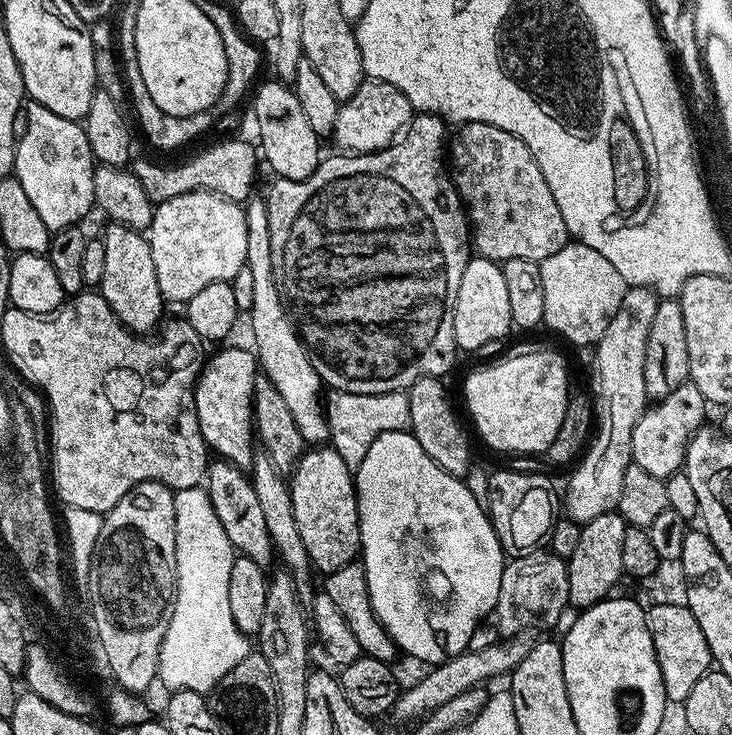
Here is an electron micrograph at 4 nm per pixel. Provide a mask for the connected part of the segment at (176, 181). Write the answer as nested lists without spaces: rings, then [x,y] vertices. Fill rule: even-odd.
[[[224,140],[221,144],[210,145],[205,152],[198,153],[193,160],[188,160],[185,164],[176,164],[173,168],[159,168],[148,160],[137,159],[134,171],[142,182],[142,190],[146,190],[146,194],[153,202],[169,200],[178,194],[201,190],[216,192],[227,200],[244,202],[253,195],[252,187],[256,184],[258,152],[253,145],[252,148],[244,140]]]

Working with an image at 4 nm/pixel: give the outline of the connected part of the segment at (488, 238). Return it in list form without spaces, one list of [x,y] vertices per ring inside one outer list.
[[[490,123],[464,124],[457,132],[458,136],[448,148],[450,174],[468,213],[473,247],[478,248],[477,253],[483,259],[503,262],[516,257],[539,263],[569,243],[568,227],[554,201],[554,194],[537,160],[520,138]]]

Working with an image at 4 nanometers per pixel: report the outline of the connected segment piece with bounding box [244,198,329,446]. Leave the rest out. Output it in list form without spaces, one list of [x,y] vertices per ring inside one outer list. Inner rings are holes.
[[[252,198],[247,201],[246,214],[246,265],[254,274],[254,302],[250,311],[252,317],[252,340],[259,367],[263,375],[274,382],[278,394],[286,402],[290,414],[302,434],[305,445],[320,446],[329,439],[328,414],[326,400],[320,396],[322,381],[312,365],[313,357],[300,339],[296,325],[280,298],[280,291],[274,282],[274,266],[270,258],[270,222],[268,221],[268,205],[263,199]]]

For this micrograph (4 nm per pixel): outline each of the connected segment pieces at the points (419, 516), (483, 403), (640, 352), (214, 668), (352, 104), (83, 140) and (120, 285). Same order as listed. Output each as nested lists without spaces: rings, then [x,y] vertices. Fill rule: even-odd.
[[[408,430],[382,433],[370,446],[366,458],[362,458],[360,467],[355,469],[354,483],[356,486],[356,505],[360,511],[360,552],[362,553],[370,602],[378,622],[382,622],[382,626],[388,631],[389,638],[395,642],[397,649],[403,655],[405,652],[406,655],[413,656],[414,659],[428,664],[424,666],[435,666],[454,658],[458,654],[469,651],[470,645],[473,643],[473,641],[471,642],[472,635],[475,634],[480,620],[486,619],[487,616],[489,619],[496,611],[496,603],[502,590],[502,574],[506,563],[504,547],[498,542],[498,534],[494,530],[492,519],[488,517],[486,509],[478,506],[478,502],[474,502],[474,494],[470,494],[470,490],[465,486],[463,479],[459,476],[452,476],[446,470],[442,470],[442,466],[434,463],[430,454],[426,454],[426,450],[422,450],[422,446],[418,446],[418,438],[414,438],[411,431]]]
[[[524,352],[497,364],[476,368],[464,380],[464,400],[476,423],[476,432],[490,447],[500,452],[547,453],[550,442],[554,442],[554,434],[558,434],[558,426],[562,426],[569,395],[568,368],[556,352]]]
[[[629,287],[605,333],[594,345],[596,369],[592,372],[590,387],[594,397],[594,435],[582,459],[575,465],[576,473],[569,478],[568,489],[564,492],[567,519],[575,520],[581,526],[619,505],[622,478],[632,463],[634,426],[638,426],[645,408],[650,404],[644,366],[646,338],[650,334],[650,322],[654,322],[657,303],[658,297],[651,288]]]
[[[200,486],[182,489],[175,493],[175,497],[176,595],[160,643],[158,680],[168,690],[208,694],[227,672],[234,670],[234,666],[238,666],[238,662],[248,656],[250,640],[238,630],[238,626],[234,626],[234,618],[230,615],[230,566],[234,559],[234,549],[230,538],[226,538],[226,530],[222,530],[222,522],[218,522],[218,514],[214,512],[207,491]]]
[[[365,78],[356,93],[341,103],[338,122],[334,122],[330,140],[344,154],[381,152],[407,129],[412,123],[413,115],[413,106],[406,94],[402,94],[402,90],[390,86],[390,82]]]
[[[33,100],[27,103],[26,116],[27,112],[28,121],[25,124],[23,121],[22,131],[16,142],[14,176],[20,179],[19,191],[28,199],[30,206],[38,214],[38,218],[42,218],[42,222],[49,230],[79,225],[80,219],[88,211],[93,211],[96,202],[92,181],[94,161],[84,129],[77,121],[62,118],[58,114],[54,114],[54,110],[46,110],[46,106]]]
[[[109,223],[107,227],[102,233],[106,250],[106,270],[102,270],[102,282],[98,285],[98,291],[106,298],[110,310],[114,310],[116,317],[129,332],[155,333],[158,325],[165,319],[166,301],[158,286],[158,270],[154,270],[154,258],[150,254],[148,237],[143,231],[121,224]]]

